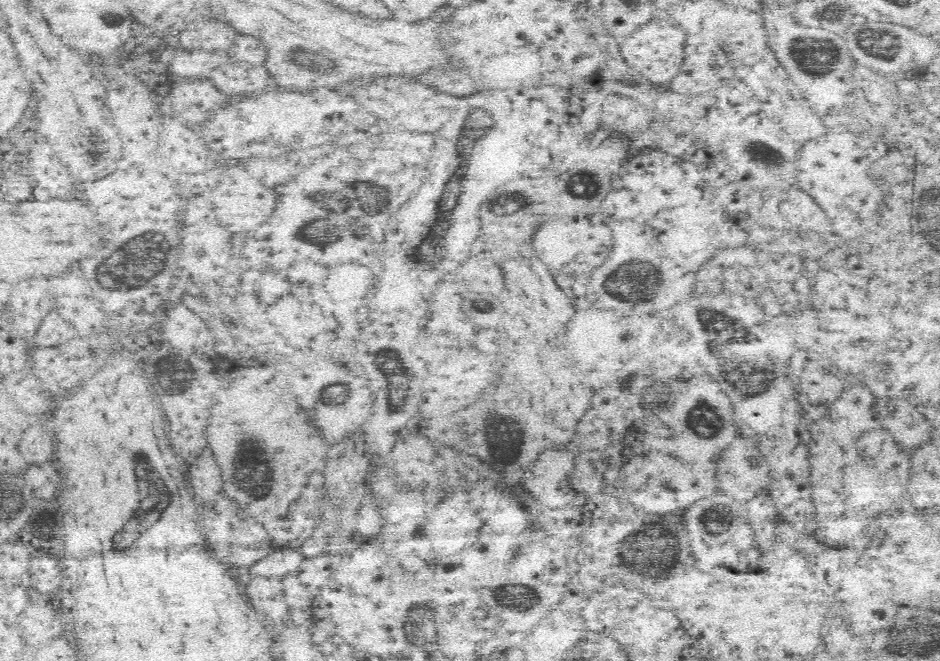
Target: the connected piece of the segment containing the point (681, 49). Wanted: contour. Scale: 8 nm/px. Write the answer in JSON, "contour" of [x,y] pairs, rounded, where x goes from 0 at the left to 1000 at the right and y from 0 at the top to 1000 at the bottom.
{"contour":[[[701,23],[665,59],[661,68],[661,82],[684,120],[690,121],[699,135],[706,133],[726,106],[731,57],[729,48],[715,30]]]}

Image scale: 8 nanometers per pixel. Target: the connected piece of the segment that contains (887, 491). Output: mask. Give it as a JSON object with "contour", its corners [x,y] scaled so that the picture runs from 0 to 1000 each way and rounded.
{"contour":[[[907,578],[900,593],[885,613],[882,626],[872,635],[865,637],[861,646],[861,664],[859,666],[859,690],[862,711],[863,756],[867,773],[866,787],[870,800],[864,811],[866,821],[878,821],[888,829],[902,829],[903,820],[911,815],[926,794],[931,782],[949,767],[959,752],[966,746],[966,731],[969,720],[970,682],[953,663],[938,663],[938,672],[930,690],[919,690],[919,678],[913,675],[917,666],[917,657],[921,654],[946,654],[932,629],[932,601],[924,587]]]}

